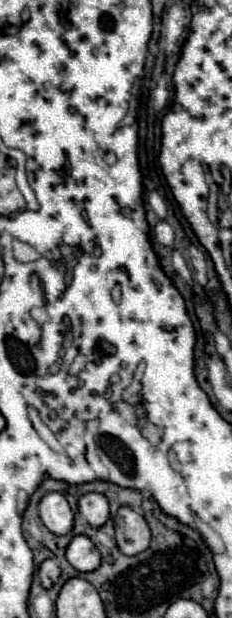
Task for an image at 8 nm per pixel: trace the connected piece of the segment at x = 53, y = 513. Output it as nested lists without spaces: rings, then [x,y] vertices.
[[[48,493],[42,497],[40,519],[54,535],[66,535],[74,525],[74,513],[62,493]]]

